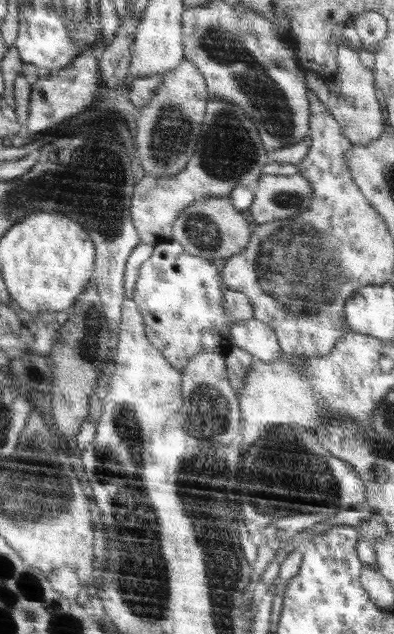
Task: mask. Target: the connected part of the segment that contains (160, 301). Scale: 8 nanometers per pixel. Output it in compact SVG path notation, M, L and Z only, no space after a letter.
M179 241L154 245L154 252L145 263L136 283L133 300L142 314L146 337L169 362L182 371L191 356L206 350L227 347L229 319L223 310L223 290L219 271L213 262L188 253Z

